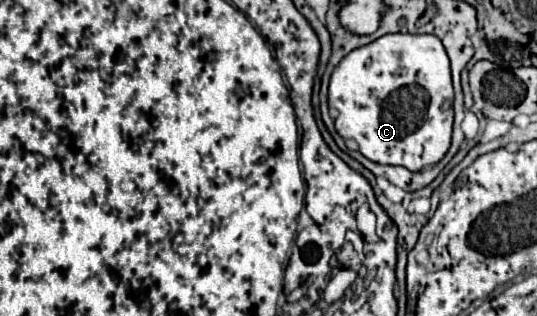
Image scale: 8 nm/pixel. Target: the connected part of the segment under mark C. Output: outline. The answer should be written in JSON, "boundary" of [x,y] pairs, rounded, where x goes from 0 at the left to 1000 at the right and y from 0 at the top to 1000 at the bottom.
{"boundary":[[[719,108],[678,152],[655,158],[618,228],[611,323],[615,342],[629,354],[629,424],[663,443],[670,481],[693,513],[752,525],[764,544],[782,544],[793,525],[816,519],[838,468],[845,380],[838,190],[823,133],[804,108]]]}

